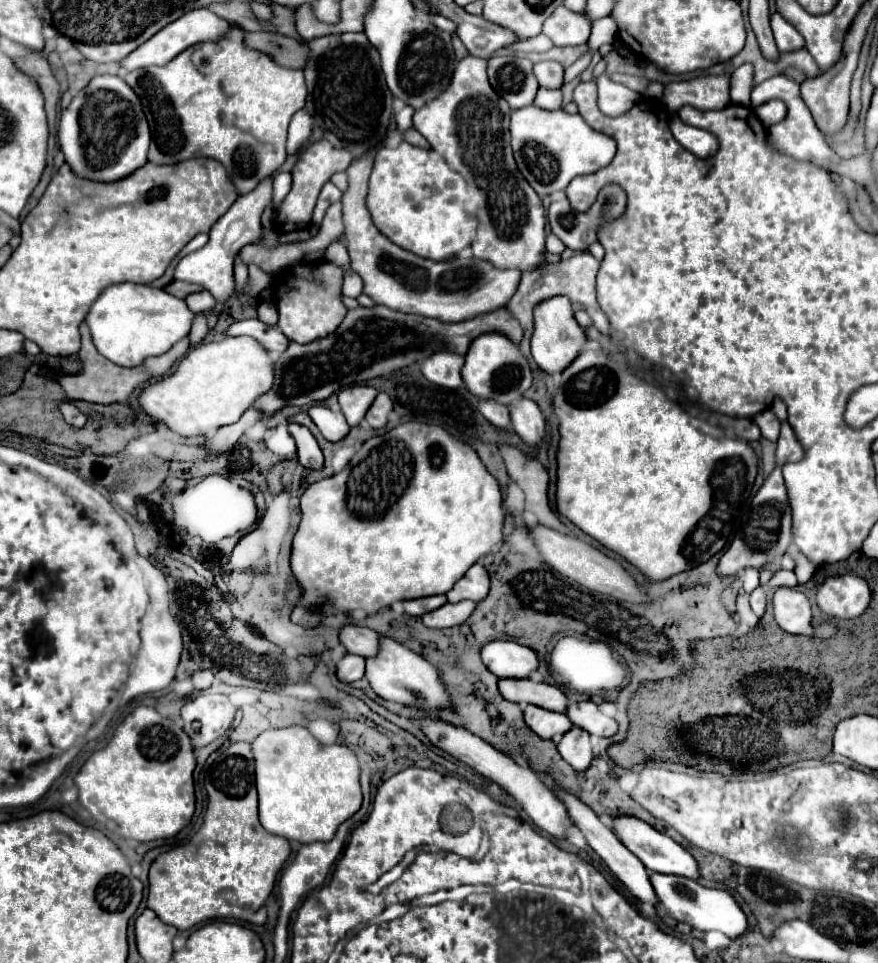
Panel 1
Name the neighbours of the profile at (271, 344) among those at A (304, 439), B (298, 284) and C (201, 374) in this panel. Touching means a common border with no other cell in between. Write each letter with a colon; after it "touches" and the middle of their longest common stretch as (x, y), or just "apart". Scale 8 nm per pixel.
A: apart
B: touches (283, 332)
C: touches (254, 340)

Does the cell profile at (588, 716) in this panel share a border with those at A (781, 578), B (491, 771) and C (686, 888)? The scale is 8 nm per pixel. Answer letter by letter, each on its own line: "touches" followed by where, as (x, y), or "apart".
A: apart
B: apart
C: apart

